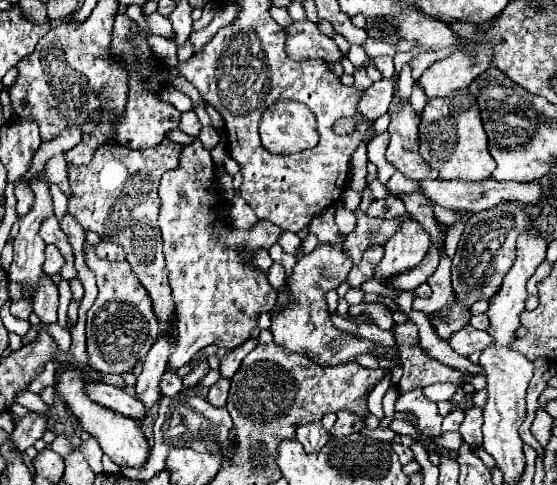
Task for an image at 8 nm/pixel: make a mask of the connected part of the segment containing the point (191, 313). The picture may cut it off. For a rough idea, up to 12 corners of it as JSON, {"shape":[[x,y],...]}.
{"shape":[[199,137],[159,185],[175,299],[171,369],[237,347],[277,291],[243,253],[271,221],[227,221]]}

